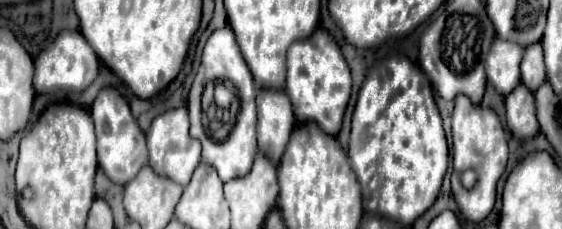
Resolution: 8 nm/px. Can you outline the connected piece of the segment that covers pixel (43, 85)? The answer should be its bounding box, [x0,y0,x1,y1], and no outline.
[34,30,100,94]

